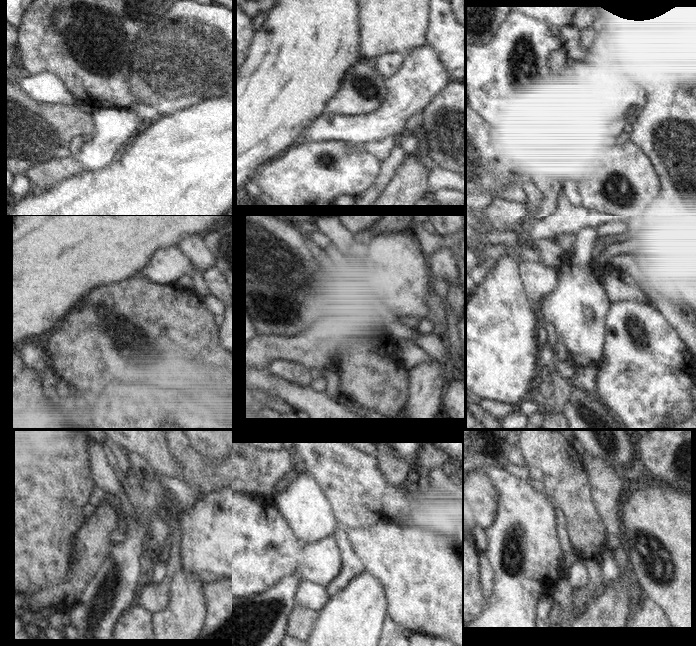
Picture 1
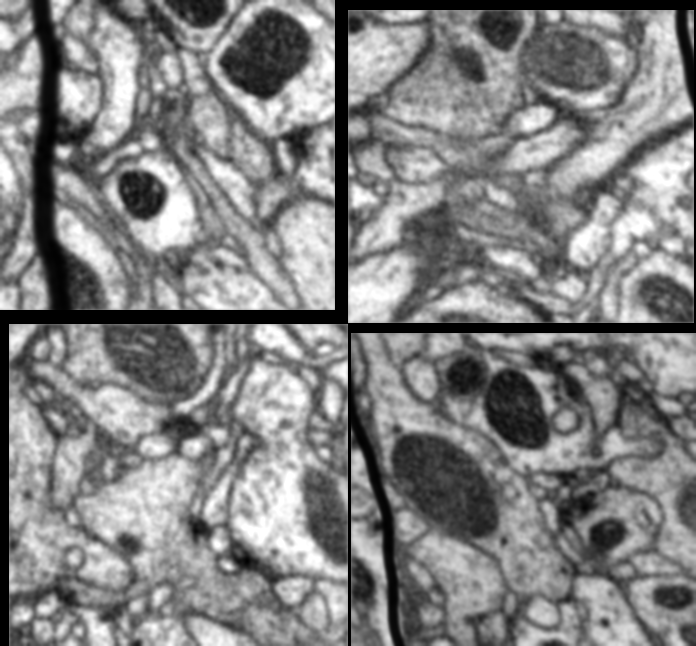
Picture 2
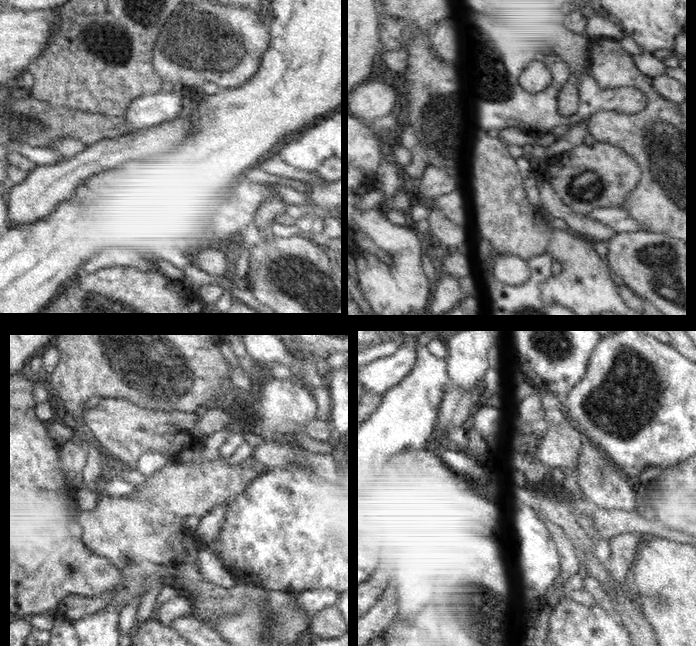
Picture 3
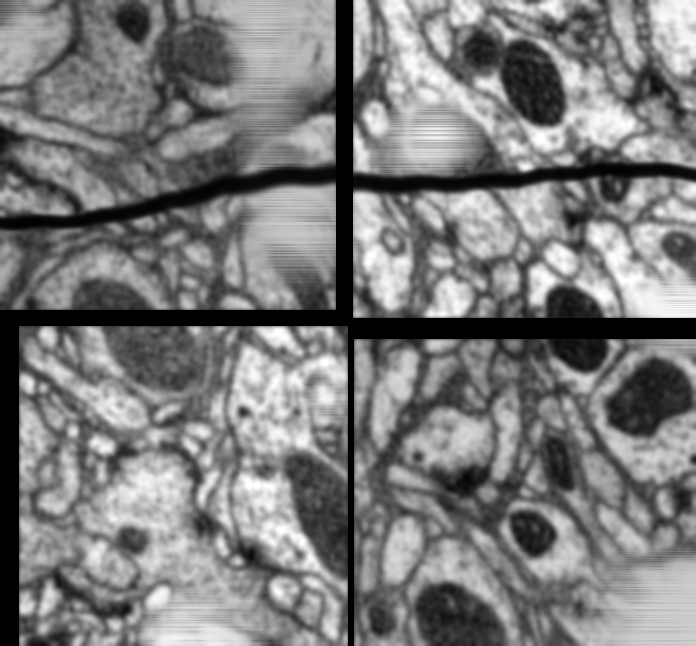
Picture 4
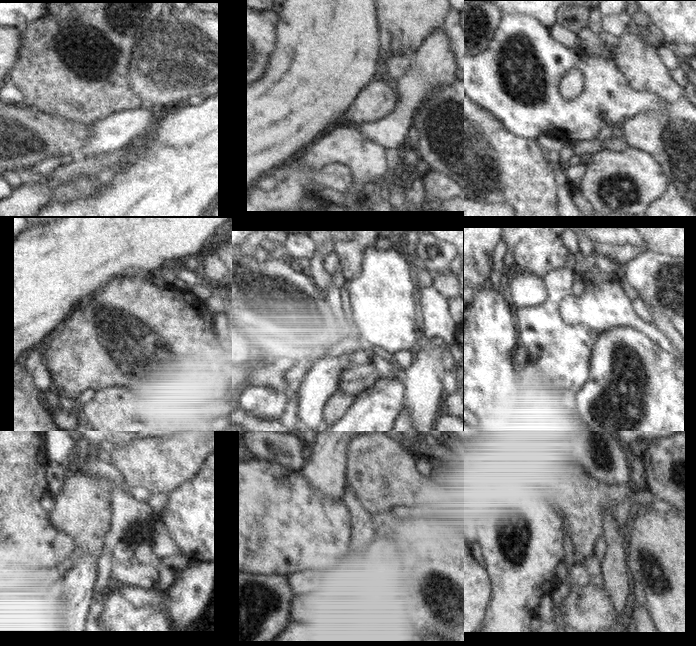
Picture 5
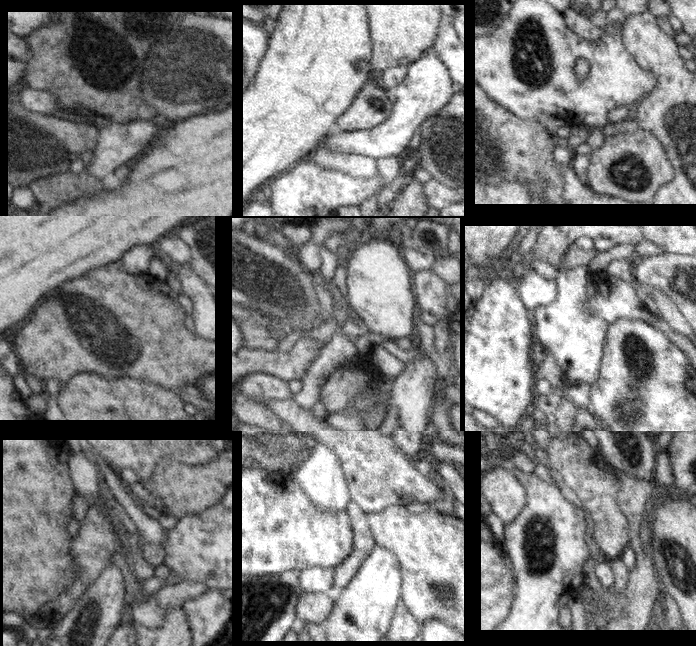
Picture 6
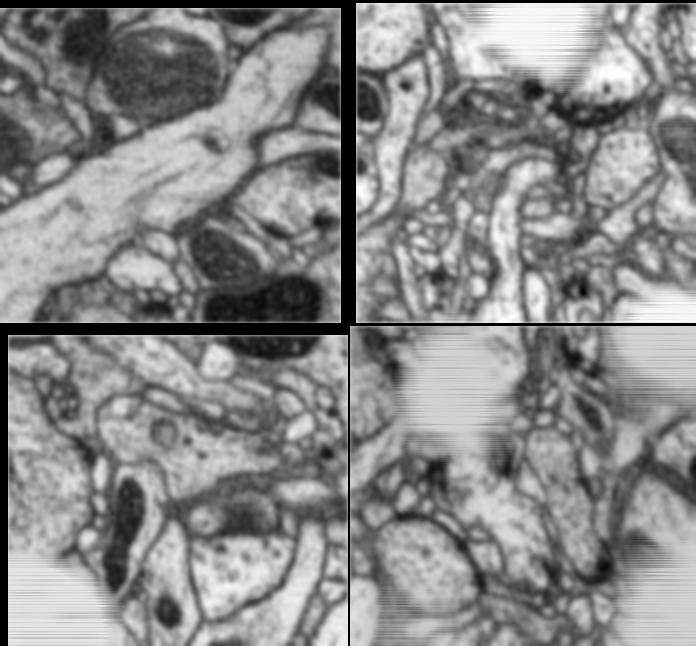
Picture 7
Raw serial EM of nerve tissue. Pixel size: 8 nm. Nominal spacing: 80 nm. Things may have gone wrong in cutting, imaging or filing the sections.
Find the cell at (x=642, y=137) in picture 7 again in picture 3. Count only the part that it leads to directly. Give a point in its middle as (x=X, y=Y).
(x=600, y=175)

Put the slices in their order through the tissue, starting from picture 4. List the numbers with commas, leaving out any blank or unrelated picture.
4, 2, 3, 5, 6, 1, 7

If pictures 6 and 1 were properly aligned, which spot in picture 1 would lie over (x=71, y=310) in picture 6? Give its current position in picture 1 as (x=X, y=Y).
(x=101, y=319)

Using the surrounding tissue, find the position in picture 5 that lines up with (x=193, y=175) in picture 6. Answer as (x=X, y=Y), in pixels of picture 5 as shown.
(x=172, y=166)

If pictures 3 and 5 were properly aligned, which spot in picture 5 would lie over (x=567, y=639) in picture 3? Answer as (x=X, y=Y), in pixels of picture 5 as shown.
(x=572, y=617)

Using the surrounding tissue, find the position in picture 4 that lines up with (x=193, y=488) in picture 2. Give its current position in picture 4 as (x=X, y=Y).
(x=193, y=485)

